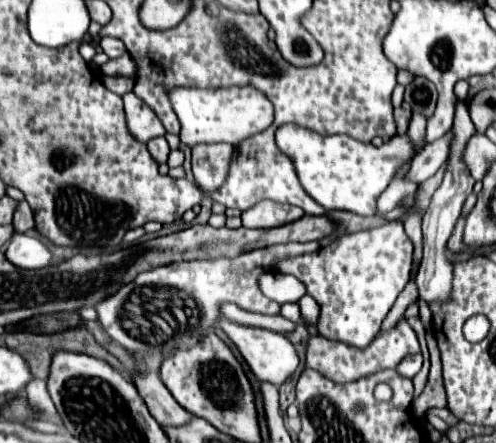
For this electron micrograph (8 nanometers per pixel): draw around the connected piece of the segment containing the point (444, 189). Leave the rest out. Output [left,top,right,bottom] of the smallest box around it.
[416,101,476,303]

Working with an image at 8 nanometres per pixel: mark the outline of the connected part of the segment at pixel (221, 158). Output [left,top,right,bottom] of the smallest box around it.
[192,145,232,193]

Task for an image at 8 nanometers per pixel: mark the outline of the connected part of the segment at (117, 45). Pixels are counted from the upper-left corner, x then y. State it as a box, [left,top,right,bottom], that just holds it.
[100,37,126,59]

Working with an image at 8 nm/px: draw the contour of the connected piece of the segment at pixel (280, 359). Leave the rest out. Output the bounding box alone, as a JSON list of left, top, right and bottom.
[218,319,298,385]

